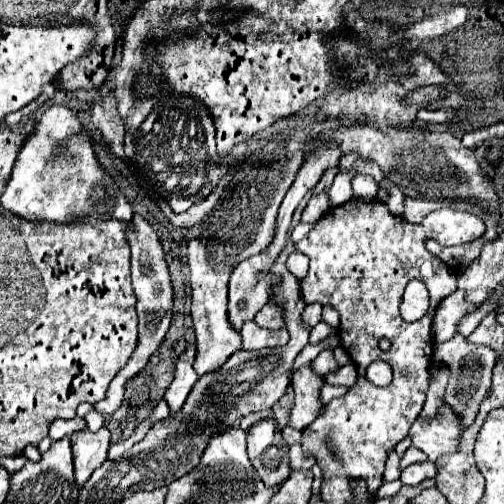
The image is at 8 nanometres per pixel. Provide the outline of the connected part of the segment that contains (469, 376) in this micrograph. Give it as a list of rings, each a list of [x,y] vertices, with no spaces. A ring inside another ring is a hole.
[[[455,335],[453,339],[439,343],[435,347],[433,357],[447,363],[447,367],[451,369],[451,379],[449,379],[447,393],[445,393],[445,403],[451,405],[453,411],[461,415],[463,429],[467,429],[477,415],[479,403],[487,397],[487,391],[491,387],[491,371],[493,371],[493,365],[497,359],[497,351],[491,347],[475,347],[473,343],[467,341],[467,337]]]

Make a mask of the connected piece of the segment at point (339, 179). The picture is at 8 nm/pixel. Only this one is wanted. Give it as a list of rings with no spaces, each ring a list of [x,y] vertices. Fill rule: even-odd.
[[[351,169],[337,173],[337,177],[335,177],[333,185],[331,185],[331,191],[329,191],[329,205],[331,207],[339,207],[339,205],[347,203],[353,197],[351,183],[349,183],[351,175],[355,175]]]

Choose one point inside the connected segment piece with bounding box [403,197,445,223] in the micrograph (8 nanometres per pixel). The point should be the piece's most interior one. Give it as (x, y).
(415, 210)

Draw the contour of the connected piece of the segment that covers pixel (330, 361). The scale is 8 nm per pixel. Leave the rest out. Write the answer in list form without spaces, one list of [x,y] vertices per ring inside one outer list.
[[[331,349],[321,351],[321,353],[311,361],[311,369],[313,369],[315,373],[331,373],[331,371],[337,371],[339,365],[337,365],[335,359],[333,359],[333,351],[331,351]]]

